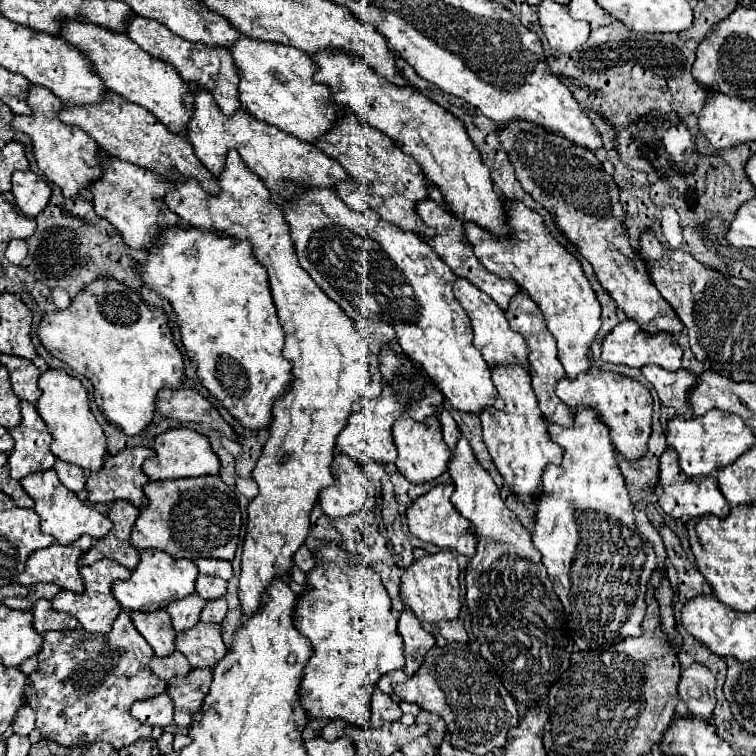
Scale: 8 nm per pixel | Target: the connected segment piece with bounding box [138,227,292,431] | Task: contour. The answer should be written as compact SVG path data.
M166 229L158 245L150 249L146 263L138 265L138 273L144 279L144 285L166 297L176 315L182 333L182 343L186 355L196 365L200 383L216 397L228 413L246 429L268 429L272 423L272 405L280 393L290 385L292 363L284 359L284 329L278 321L276 307L272 301L268 273L252 257L248 241L220 237L204 229Z

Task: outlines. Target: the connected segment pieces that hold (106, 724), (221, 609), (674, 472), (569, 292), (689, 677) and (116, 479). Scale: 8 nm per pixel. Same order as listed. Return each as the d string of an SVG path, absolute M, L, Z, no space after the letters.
M122 611L116 617L112 631L106 635L92 635L76 627L72 631L42 633L42 639L44 643L38 653L38 671L28 675L30 687L26 691L26 697L28 697L28 705L36 713L36 729L40 729L44 739L56 741L60 745L84 745L92 741L106 741L118 751L126 745L132 745L138 739L150 737L152 727L140 725L140 721L132 719L130 707L136 699L142 701L164 693L166 683L158 681L156 675L150 673L148 661L154 657L152 647L136 631L126 611Z
M214 599L214 601L208 601L206 607L202 609L200 621L204 621L204 623L222 623L222 619L226 617L226 611L228 611L226 599Z
M674 449L664 451L660 457L660 481L654 489L654 495L658 497L658 505L662 507L662 511L674 519L682 519L682 517L692 519L692 517L702 517L708 513L724 519L730 513L730 505L720 493L716 477L710 477L710 475L708 477L688 477L680 469Z
M510 201L506 209L508 223L514 229L512 237L494 237L478 225L464 221L466 237L472 243L476 257L490 273L498 275L500 279L516 281L540 307L546 327L558 343L558 359L566 371L566 377L574 379L580 373L588 373L592 367L590 347L596 333L600 331L600 303L596 299L596 293L586 279L578 259L570 255L562 245L558 245L554 237L550 237L550 231L538 213L516 201Z
M692 663L688 669L682 671L678 683L678 697L686 703L690 715L710 719L716 705L714 687L716 687L714 675L708 669L704 669L704 665Z
M126 447L118 451L116 455L110 455L104 461L104 467L100 471L92 471L86 481L86 491L88 491L88 501L92 503L114 503L118 499L126 499L138 509L144 509L148 505L146 495L142 487L148 483L148 477L142 471L142 463L150 459L154 451L150 447Z

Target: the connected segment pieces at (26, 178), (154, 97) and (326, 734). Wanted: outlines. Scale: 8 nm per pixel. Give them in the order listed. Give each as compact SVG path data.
M28 169L16 171L12 175L12 193L16 197L18 209L28 217L36 217L48 205L52 189L44 179L40 179L36 173Z
M64 21L60 37L90 57L96 73L102 77L110 91L148 109L154 117L160 117L160 123L164 123L170 133L186 133L186 125L194 113L194 95L190 85L182 81L172 65L140 49L140 45L136 45L128 35L108 31L92 23Z
M341 719L333 720L322 729L322 737L326 741L332 742L344 736L346 726L347 724Z

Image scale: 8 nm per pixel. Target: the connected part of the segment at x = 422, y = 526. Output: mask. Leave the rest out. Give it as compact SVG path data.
M438 483L428 493L414 499L412 505L406 509L408 529L420 541L434 543L434 545L438 545L442 549L450 549L450 551L456 551L460 555L472 557L476 553L476 537L472 535L468 521L464 521L464 517L460 517L460 513L456 513L454 505L450 503L452 491L454 491L452 483Z

